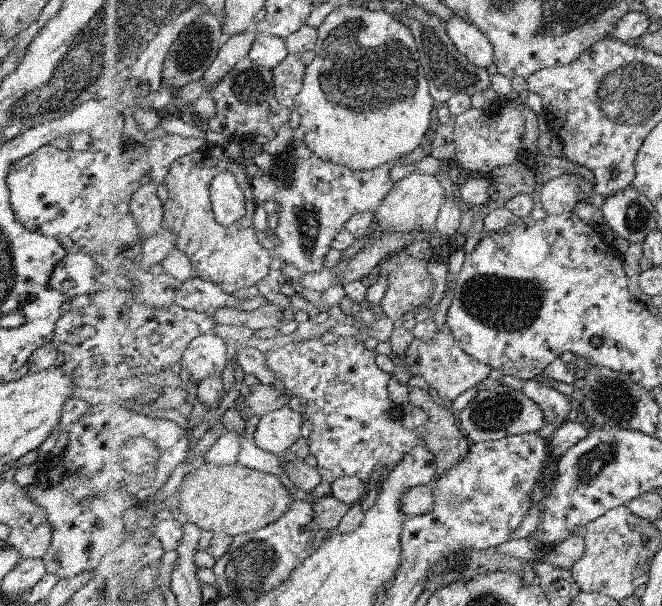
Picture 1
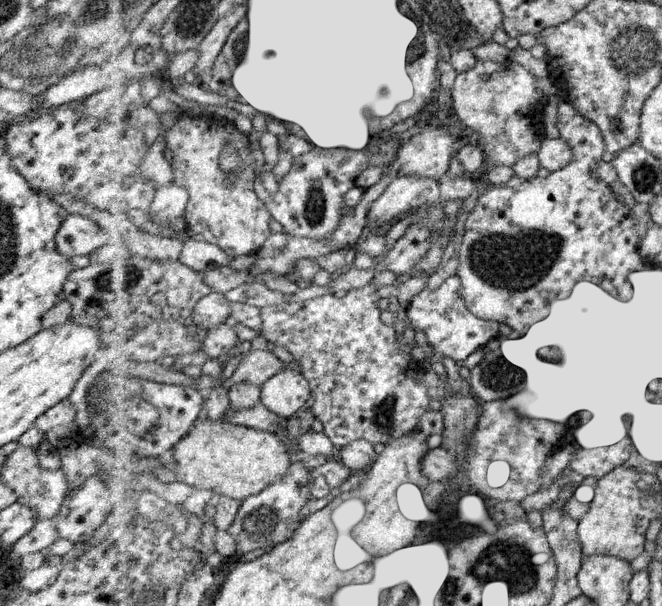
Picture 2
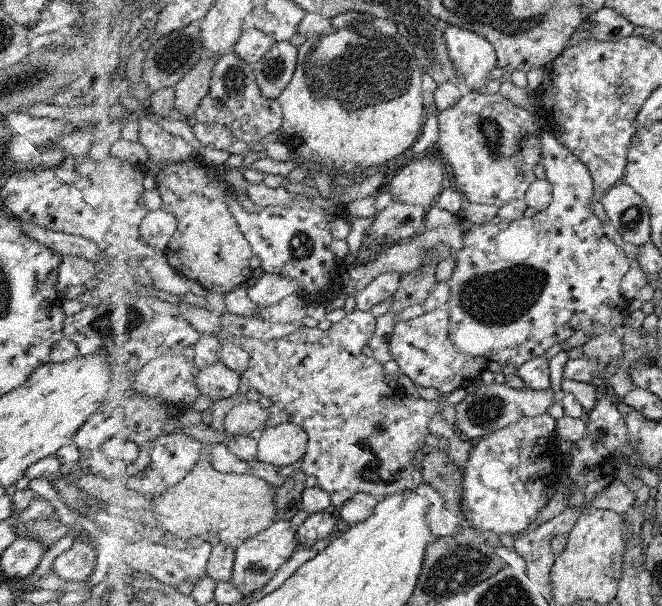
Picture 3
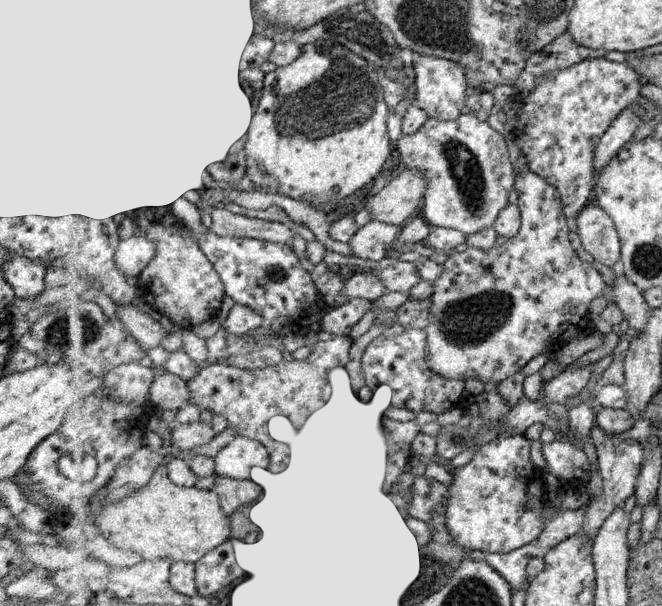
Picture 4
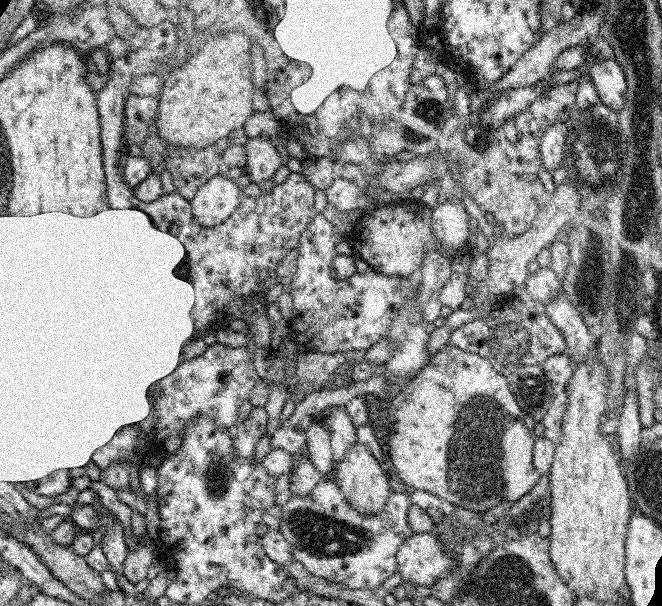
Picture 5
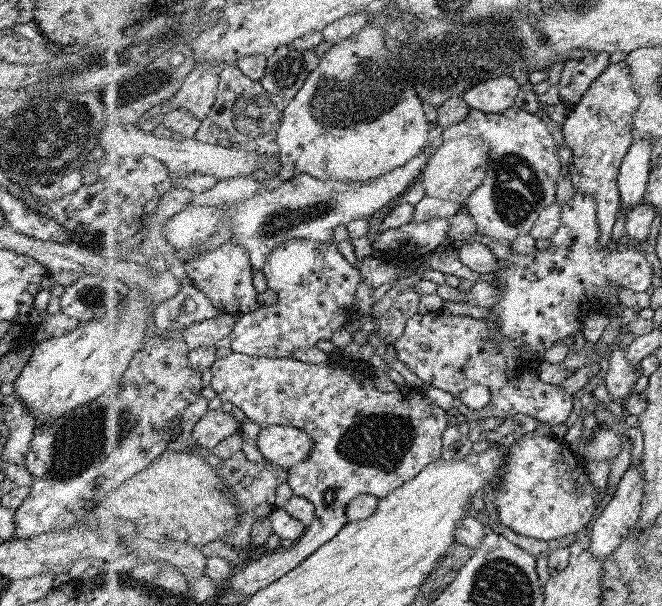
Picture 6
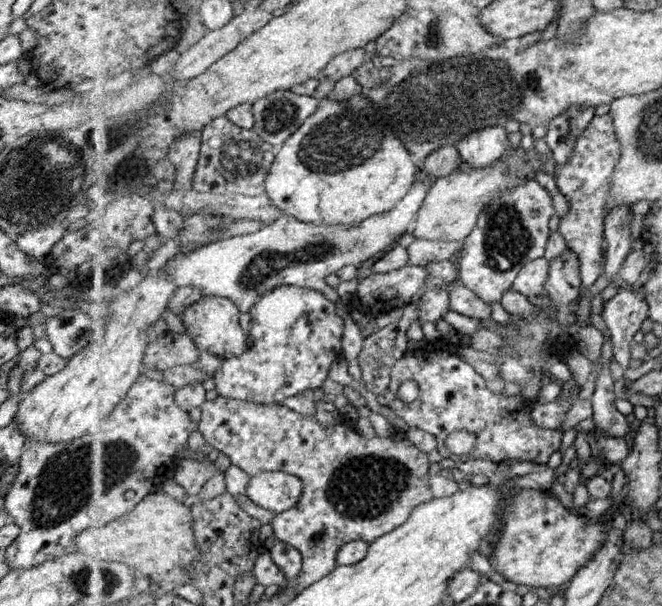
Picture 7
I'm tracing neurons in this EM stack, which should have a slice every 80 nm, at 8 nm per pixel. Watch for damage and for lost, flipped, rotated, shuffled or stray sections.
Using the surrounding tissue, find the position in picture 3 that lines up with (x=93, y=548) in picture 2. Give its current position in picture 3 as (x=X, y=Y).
(x=89, y=593)

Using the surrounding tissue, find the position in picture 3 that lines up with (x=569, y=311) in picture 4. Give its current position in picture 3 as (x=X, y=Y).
(x=597, y=291)

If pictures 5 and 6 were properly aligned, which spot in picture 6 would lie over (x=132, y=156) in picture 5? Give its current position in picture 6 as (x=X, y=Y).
(x=281, y=536)

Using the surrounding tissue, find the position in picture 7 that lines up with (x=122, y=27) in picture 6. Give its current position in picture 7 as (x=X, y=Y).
(x=111, y=69)

